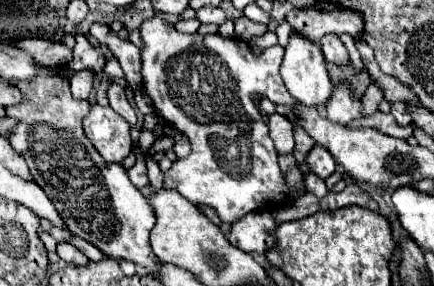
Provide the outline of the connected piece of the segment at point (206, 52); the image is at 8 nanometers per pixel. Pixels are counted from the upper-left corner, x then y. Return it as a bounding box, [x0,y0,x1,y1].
[141,16,299,224]

